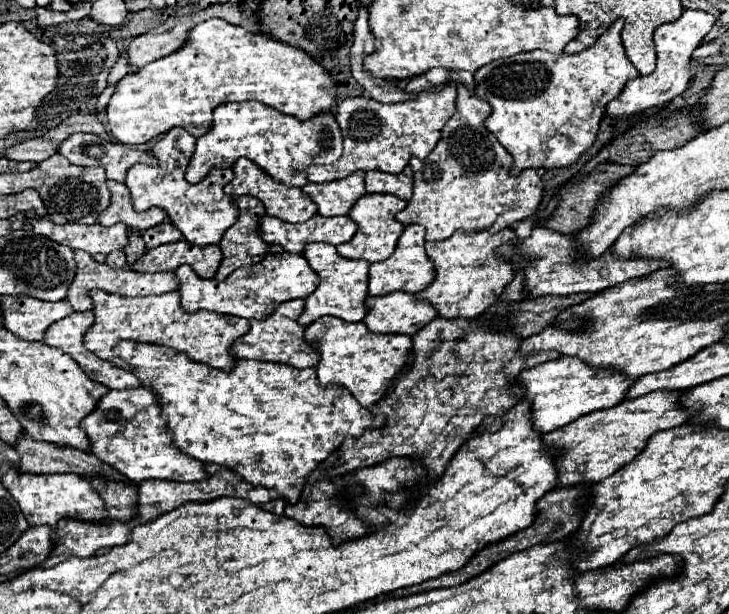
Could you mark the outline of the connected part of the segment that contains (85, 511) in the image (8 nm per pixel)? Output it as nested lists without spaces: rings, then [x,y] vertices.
[[[9,470],[3,474],[3,486],[17,500],[21,512],[31,526],[45,524],[55,528],[59,518],[83,518],[83,520],[107,520],[109,514],[99,494],[77,474],[23,474]]]

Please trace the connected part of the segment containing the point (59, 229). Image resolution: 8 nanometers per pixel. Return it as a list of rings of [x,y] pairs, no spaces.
[[[35,220],[33,232],[47,236],[59,244],[65,244],[73,250],[85,250],[87,254],[111,254],[115,250],[123,250],[127,244],[127,226],[115,224],[105,228],[101,224],[63,224],[57,226],[49,220]]]

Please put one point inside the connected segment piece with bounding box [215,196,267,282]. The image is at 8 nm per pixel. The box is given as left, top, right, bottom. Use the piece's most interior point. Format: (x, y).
(242, 245)

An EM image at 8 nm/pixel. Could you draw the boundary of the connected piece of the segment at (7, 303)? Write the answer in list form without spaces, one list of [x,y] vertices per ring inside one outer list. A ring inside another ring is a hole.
[[[1,296],[5,328],[23,340],[43,340],[43,332],[57,320],[69,316],[73,308],[61,302],[41,302],[29,296]]]

